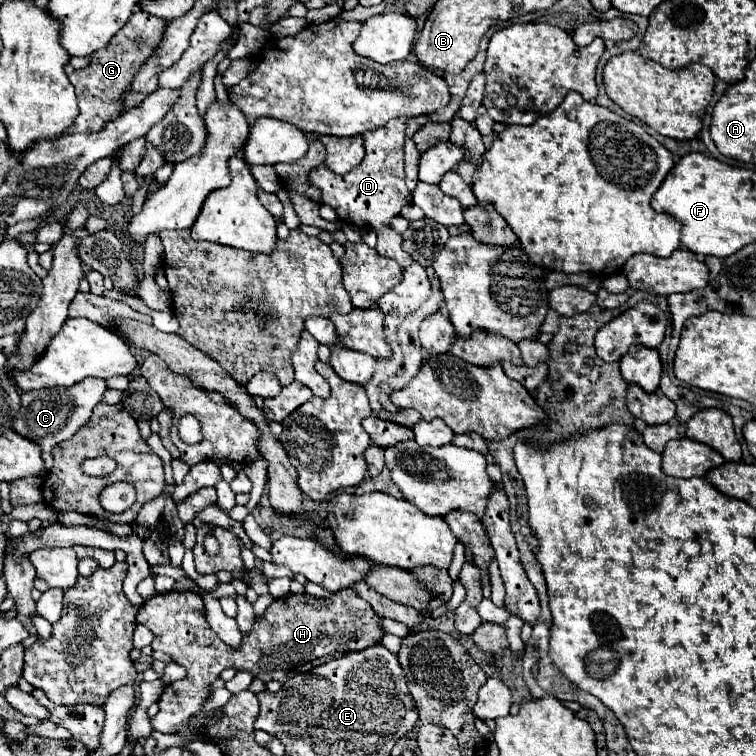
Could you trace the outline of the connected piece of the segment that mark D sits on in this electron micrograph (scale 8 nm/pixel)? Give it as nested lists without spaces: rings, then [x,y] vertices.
[[[394,118],[386,126],[364,134],[364,160],[348,174],[334,174],[326,164],[312,168],[310,178],[320,188],[320,204],[332,206],[342,222],[350,222],[356,228],[374,228],[378,234],[378,252],[394,252],[396,232],[386,230],[388,222],[400,214],[400,210],[412,202],[412,194],[404,184],[404,136],[408,118]]]

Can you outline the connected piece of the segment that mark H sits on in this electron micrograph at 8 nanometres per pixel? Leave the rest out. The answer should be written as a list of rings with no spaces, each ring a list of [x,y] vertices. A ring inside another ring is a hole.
[[[344,588],[330,596],[330,600],[318,600],[308,594],[288,594],[274,600],[264,616],[252,624],[252,630],[242,636],[238,648],[230,648],[208,628],[204,618],[204,600],[196,592],[166,592],[156,594],[144,602],[140,616],[136,618],[152,634],[154,650],[166,652],[176,664],[188,670],[188,676],[168,684],[160,696],[160,712],[150,720],[156,732],[176,734],[192,716],[200,716],[200,724],[207,724],[218,714],[219,709],[202,716],[200,708],[206,694],[206,684],[214,682],[224,668],[236,668],[250,672],[254,678],[270,682],[274,678],[284,678],[294,666],[306,664],[320,656],[336,656],[338,652],[364,650],[374,646],[382,638],[382,628],[378,626],[378,616],[372,606],[362,600],[352,588]]]

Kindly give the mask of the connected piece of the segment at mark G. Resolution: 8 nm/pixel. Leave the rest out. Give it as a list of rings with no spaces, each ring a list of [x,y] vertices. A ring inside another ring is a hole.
[[[136,10],[128,24],[102,48],[96,50],[90,56],[90,66],[84,70],[76,70],[70,76],[72,86],[76,88],[76,98],[78,98],[78,116],[72,122],[72,126],[62,132],[58,138],[66,134],[76,134],[76,132],[100,132],[104,130],[104,124],[110,120],[116,120],[124,112],[124,92],[128,92],[136,72],[142,68],[144,60],[152,56],[156,50],[156,44],[160,44],[164,28],[168,26],[168,20],[160,20],[158,16],[152,16],[144,10]]]

